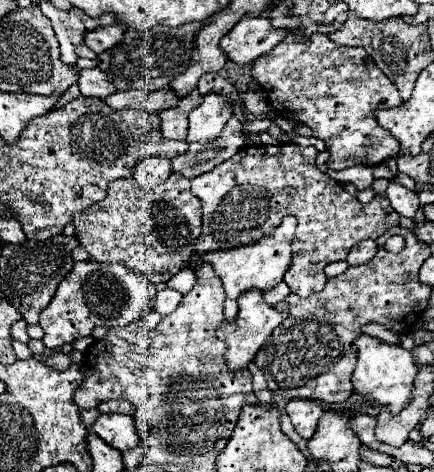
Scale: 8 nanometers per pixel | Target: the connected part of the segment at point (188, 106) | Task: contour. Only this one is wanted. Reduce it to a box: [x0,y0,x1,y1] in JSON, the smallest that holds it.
[159,89,203,140]

